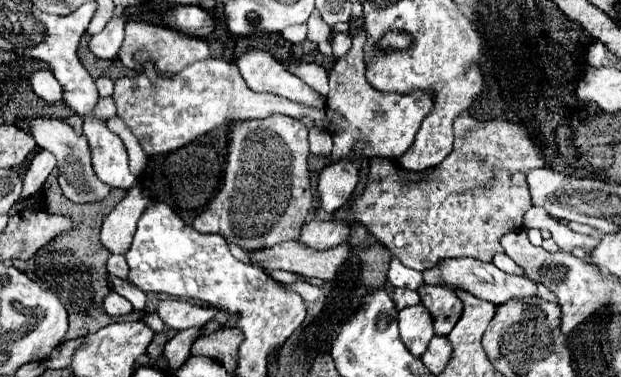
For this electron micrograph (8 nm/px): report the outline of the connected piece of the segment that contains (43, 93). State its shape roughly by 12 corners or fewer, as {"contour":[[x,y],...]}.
{"contour":[[50,71],[32,73],[34,93],[50,105],[62,103],[62,87]]}

